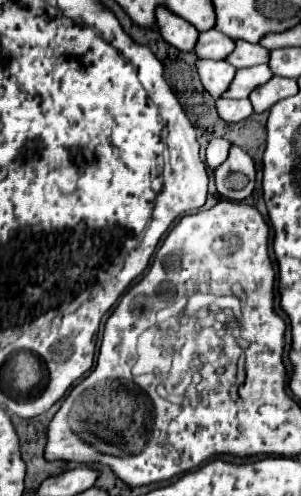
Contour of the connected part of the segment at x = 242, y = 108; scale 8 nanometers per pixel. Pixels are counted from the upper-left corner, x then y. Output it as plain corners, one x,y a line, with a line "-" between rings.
217,99
219,117
227,123
239,123
253,113
253,105
249,99

